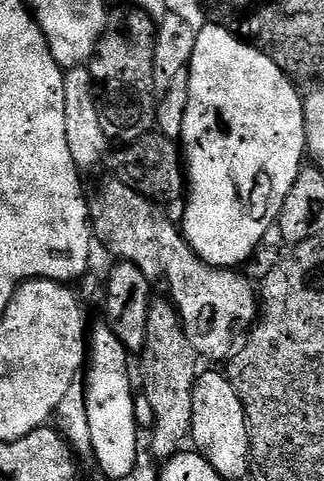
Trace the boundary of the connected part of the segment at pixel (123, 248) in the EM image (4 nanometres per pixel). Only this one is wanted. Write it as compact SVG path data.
M107 176L106 186L99 191L98 194L91 196L89 198L90 202L90 227L92 230L92 237L95 242L98 241L107 249L108 252L114 256L114 259L118 261L127 261L132 263L136 267L140 267L140 271L144 271L144 275L151 283L158 283L158 281L166 281L166 289L170 294L168 294L168 300L171 305L173 305L174 310L178 313L178 318L182 320L182 326L184 331L188 335L188 341L192 343L192 347L198 352L199 358L205 359L206 357L210 361L222 361L221 363L229 362L230 358L234 356L236 350L239 348L240 342L249 334L250 330L254 328L256 322L260 317L260 293L254 285L246 277L241 277L241 272L235 271L233 269L217 269L212 267L208 263L204 263L204 259L200 259L200 255L196 255L194 248L187 243L185 237L182 235L181 228L177 224L174 225L161 213L159 206L155 202L151 201L150 198L140 195L140 191L132 191L132 187L128 187L124 182L121 181L116 176Z

